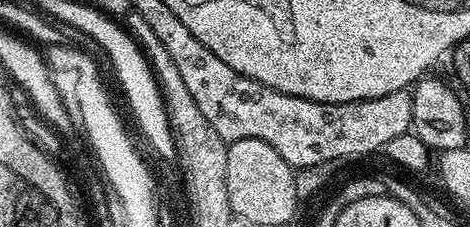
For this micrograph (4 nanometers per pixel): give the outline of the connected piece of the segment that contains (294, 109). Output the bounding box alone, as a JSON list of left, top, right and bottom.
[183,34,413,170]

